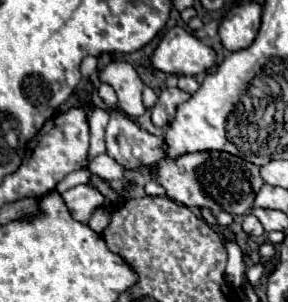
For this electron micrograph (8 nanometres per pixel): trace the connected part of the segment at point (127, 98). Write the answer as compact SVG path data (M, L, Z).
M110 62L102 74L100 74L102 82L108 82L116 94L118 94L118 102L120 108L128 114L128 116L142 116L144 114L144 104L142 104L142 80L136 74L134 66L128 62Z

